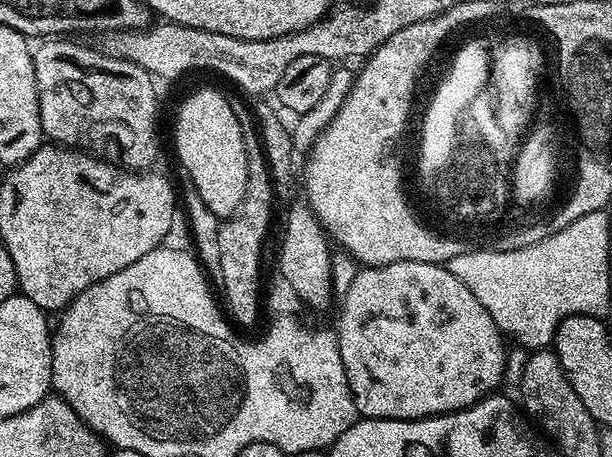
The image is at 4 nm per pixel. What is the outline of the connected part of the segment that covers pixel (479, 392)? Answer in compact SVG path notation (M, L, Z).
M394 261L381 267L361 266L357 270L354 281L343 293L340 303L340 320L334 324L336 340L340 346L342 369L346 373L346 381L350 385L350 393L354 397L357 412L366 419L429 419L435 415L448 415L452 411L461 411L472 407L479 399L484 399L497 390L496 387L506 379L506 344L500 326L486 313L482 301L448 271L447 266L426 261Z

